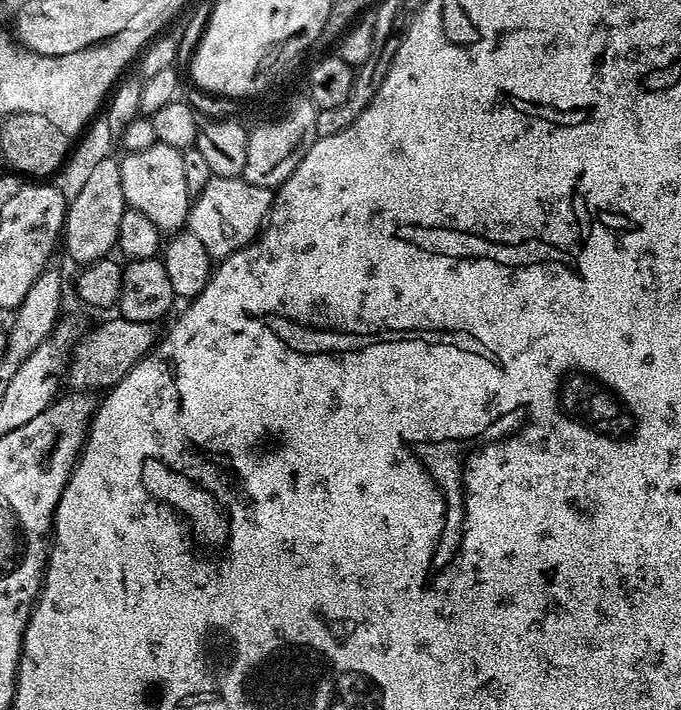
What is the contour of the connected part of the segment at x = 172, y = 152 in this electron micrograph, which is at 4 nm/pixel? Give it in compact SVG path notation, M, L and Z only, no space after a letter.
M158 142L154 146L146 146L146 150L129 152L120 160L120 173L122 194L127 207L138 210L138 214L146 214L146 218L150 218L150 222L154 222L154 226L160 228L161 233L164 234L179 232L187 225L190 193L186 190L181 149Z

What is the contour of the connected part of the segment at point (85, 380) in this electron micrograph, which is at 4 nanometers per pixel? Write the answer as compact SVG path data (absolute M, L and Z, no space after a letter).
M123 318L104 320L97 328L77 339L70 353L66 369L66 384L72 390L107 390L113 388L126 373L152 349L158 339L157 329L151 324L130 322Z

